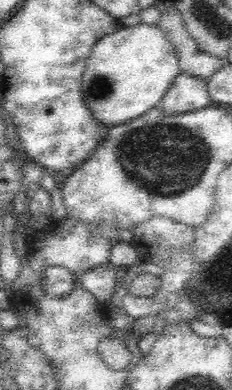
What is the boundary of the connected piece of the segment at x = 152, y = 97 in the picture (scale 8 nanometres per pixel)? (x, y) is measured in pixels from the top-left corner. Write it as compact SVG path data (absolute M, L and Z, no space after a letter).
M138 23L129 27L121 26L116 32L100 37L100 40L97 40L91 48L81 78L81 93L92 117L98 123L118 126L152 111L166 94L175 76L179 74L178 54L173 50L164 32L155 24Z

